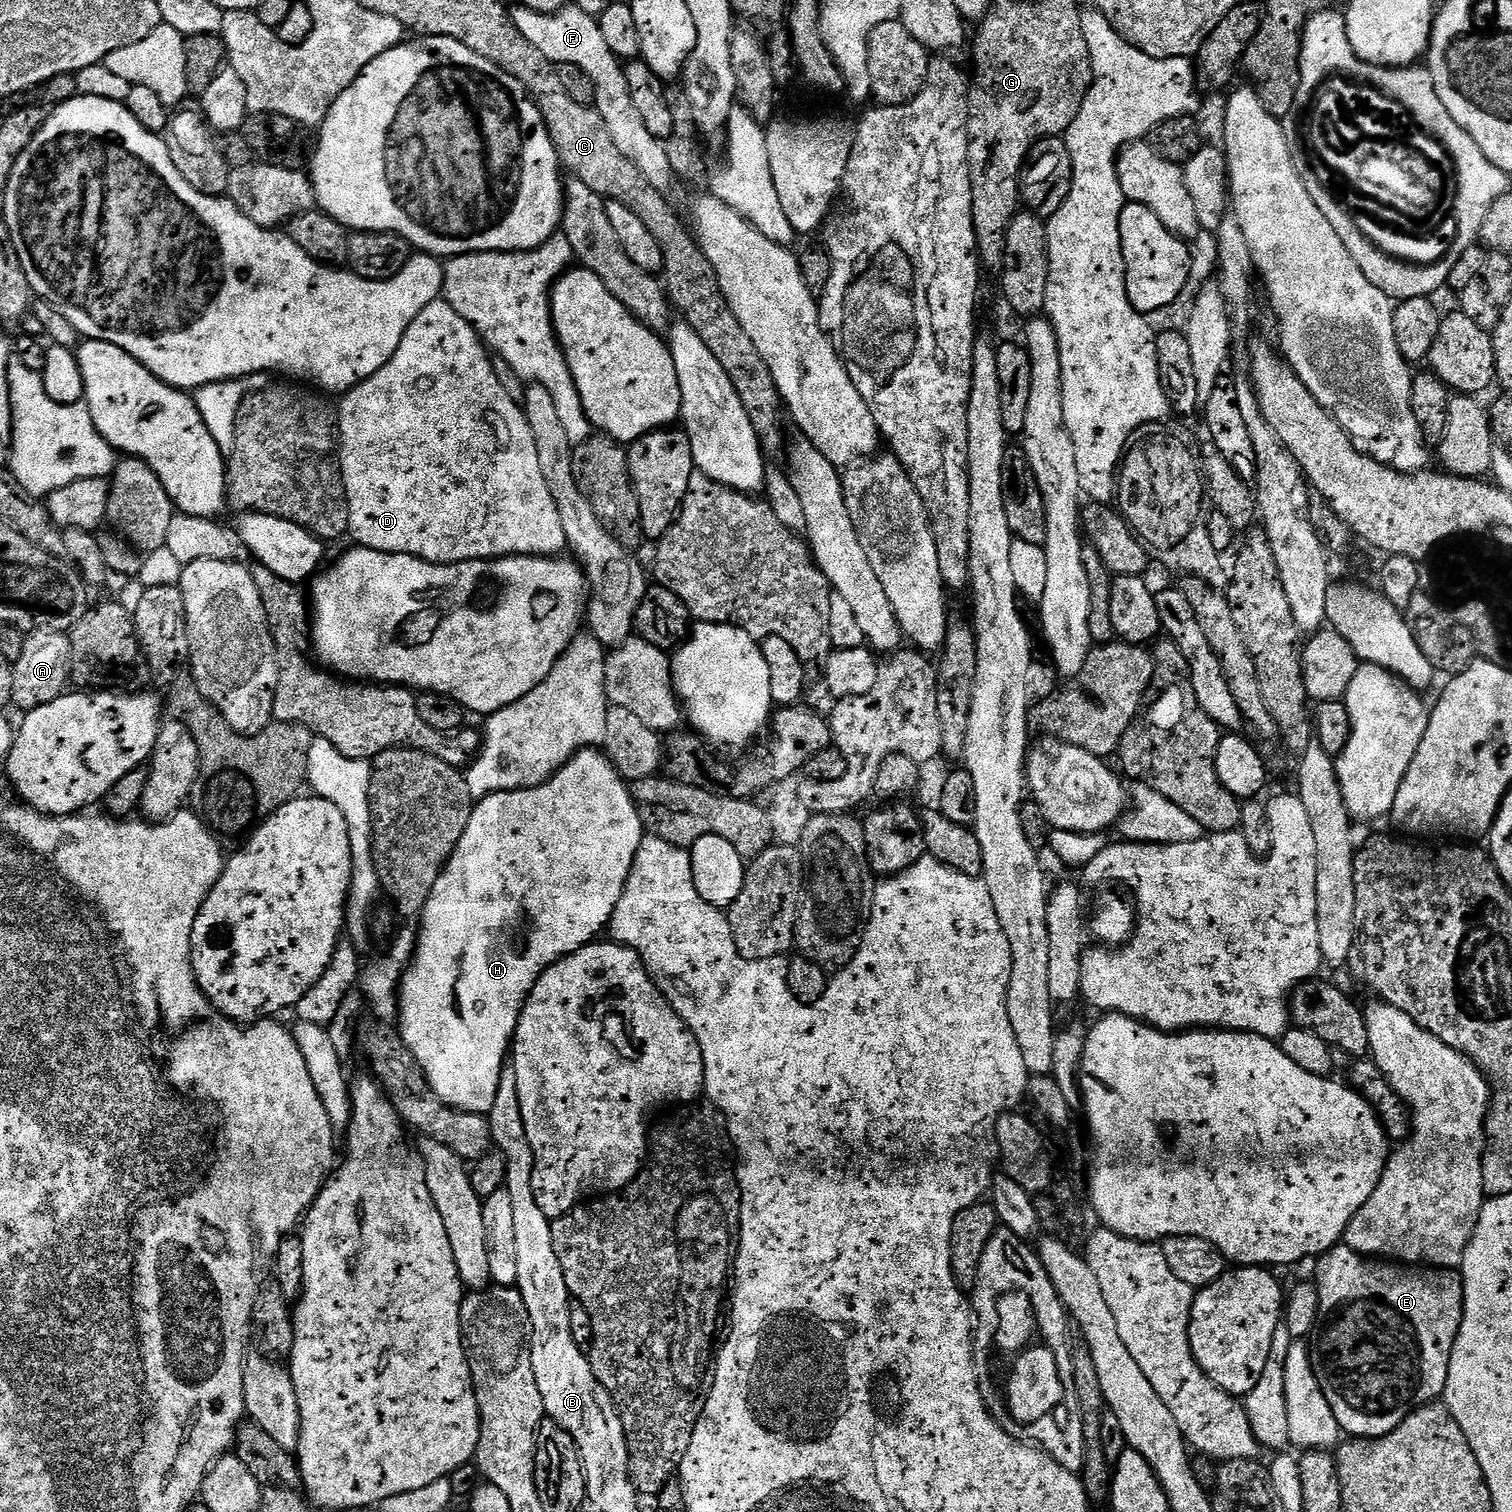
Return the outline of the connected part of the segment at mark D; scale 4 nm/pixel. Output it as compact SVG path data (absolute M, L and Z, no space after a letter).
M441 298L430 302L414 322L402 334L402 342L398 342L398 350L394 350L394 358L382 366L370 378L366 378L361 384L355 384L343 393L340 404L340 416L338 412L338 467L340 469L340 479L344 482L344 498L348 503L348 531L349 537L353 536L355 543L361 548L369 548L378 552L387 552L388 554L406 554L407 556L417 556L420 560L425 560L431 564L457 564L458 562L470 562L471 560L495 560L502 556L546 556L556 558L565 551L566 548L566 530L562 530L562 518L558 518L558 506L554 506L554 498L546 486L546 478L542 478L542 469L538 467L538 446L534 446L534 434L530 434L528 420L524 417L523 407L519 403L511 400L510 395L500 385L500 376L498 372L492 369L492 364L488 361L490 357L489 349L486 347L480 335L474 328L468 325L466 320L453 310L448 301Z

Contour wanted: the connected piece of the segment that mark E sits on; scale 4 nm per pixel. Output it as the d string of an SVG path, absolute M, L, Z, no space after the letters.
M1343 1246L1323 1253L1315 1264L1318 1331L1310 1355L1318 1386L1349 1437L1390 1434L1415 1408L1439 1401L1444 1395L1450 1354L1464 1313L1464 1285L1452 1270L1381 1262Z

